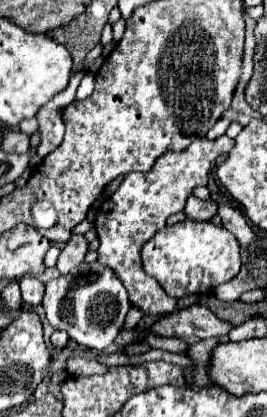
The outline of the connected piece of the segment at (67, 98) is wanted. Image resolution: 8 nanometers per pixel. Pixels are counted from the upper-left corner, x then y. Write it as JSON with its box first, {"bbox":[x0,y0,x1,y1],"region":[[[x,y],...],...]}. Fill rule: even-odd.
{"bbox":[37,56,103,158],"region":[[[99,56],[97,60],[93,60],[85,70],[81,72],[73,72],[69,86],[59,92],[53,100],[49,100],[39,112],[37,112],[37,120],[39,120],[39,134],[41,134],[41,142],[37,146],[37,154],[41,158],[45,158],[49,152],[53,152],[61,140],[63,140],[63,120],[61,120],[61,108],[71,104],[75,100],[75,92],[79,82],[83,80],[85,74],[95,74],[103,64],[103,56]]]}

